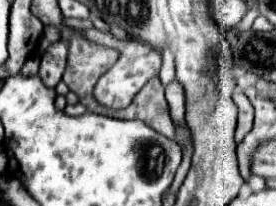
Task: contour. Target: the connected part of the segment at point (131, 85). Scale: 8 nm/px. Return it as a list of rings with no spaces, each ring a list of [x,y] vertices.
[[[89,28],[89,30],[77,30],[77,34],[81,34],[81,38],[85,38],[91,44],[97,46],[109,46],[115,48],[119,52],[119,60],[113,64],[113,68],[107,70],[107,74],[103,74],[99,78],[99,86],[95,86],[95,98],[99,104],[107,104],[109,108],[125,108],[131,104],[133,96],[147,84],[147,80],[159,76],[161,64],[163,64],[163,56],[159,50],[151,48],[149,44],[143,44],[141,40],[135,38],[115,38],[111,32],[101,32],[97,28]]]

